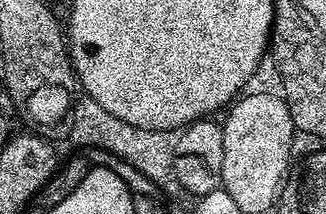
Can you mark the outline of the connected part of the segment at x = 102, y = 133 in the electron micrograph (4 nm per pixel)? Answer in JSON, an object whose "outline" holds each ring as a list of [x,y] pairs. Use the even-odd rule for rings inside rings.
{"outline":[[[105,111],[101,114],[78,115],[74,120],[76,120],[76,122],[71,128],[71,140],[77,147],[104,148],[105,151],[112,152],[117,159],[124,160],[127,164],[132,164],[145,179],[152,180],[161,191],[168,192],[171,196],[180,195],[179,180],[175,177],[175,152],[167,152],[167,146],[171,140],[169,139],[166,144],[163,144],[163,141],[169,138],[168,133],[135,128],[129,122],[121,122],[116,116]]]}

